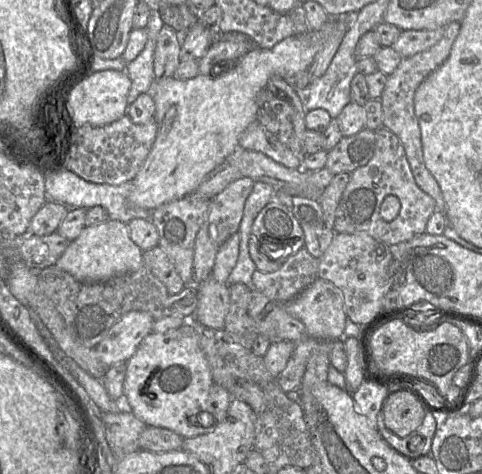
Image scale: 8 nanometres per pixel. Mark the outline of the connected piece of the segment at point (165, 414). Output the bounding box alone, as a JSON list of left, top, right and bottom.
[123,319,217,438]

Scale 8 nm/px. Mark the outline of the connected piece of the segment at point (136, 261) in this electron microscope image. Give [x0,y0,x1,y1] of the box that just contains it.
[56,220,143,284]

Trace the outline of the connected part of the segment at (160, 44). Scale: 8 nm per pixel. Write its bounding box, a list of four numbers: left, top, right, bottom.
[154,24,189,77]

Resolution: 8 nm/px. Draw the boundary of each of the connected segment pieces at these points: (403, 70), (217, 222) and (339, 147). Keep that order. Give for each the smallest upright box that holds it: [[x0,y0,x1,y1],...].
[[379,21,460,213],[193,177,254,284],[326,128,375,175]]

